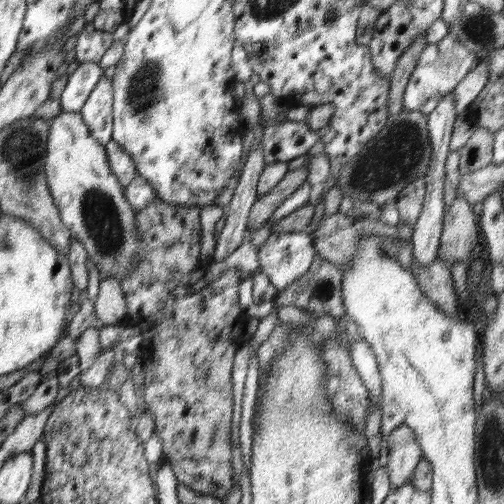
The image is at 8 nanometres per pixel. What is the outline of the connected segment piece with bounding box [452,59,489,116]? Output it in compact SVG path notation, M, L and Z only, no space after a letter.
M482 59L482 63L478 61L476 67L472 68L453 90L454 97L452 97L452 102L454 102L454 110L458 116L466 114L468 106L482 92L484 84L488 82L488 73L487 60Z

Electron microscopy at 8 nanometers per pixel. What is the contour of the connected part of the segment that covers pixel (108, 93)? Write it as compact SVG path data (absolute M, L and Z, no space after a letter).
M103 76L79 112L89 124L90 135L97 138L99 143L110 142L113 134L112 79Z

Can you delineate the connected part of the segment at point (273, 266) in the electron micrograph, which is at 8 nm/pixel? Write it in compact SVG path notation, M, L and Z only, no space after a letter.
M305 230L274 233L258 251L259 270L268 275L278 295L278 291L308 272L315 254L313 238Z

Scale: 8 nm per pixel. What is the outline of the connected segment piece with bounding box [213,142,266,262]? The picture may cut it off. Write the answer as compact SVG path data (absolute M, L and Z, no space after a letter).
M262 142L255 150L252 150L252 153L250 152L248 159L244 162L238 185L233 187L233 197L230 204L227 205L226 224L224 224L222 234L216 243L213 255L213 260L216 262L228 258L245 240L248 215L252 210L252 205L259 199L257 184L266 165Z

